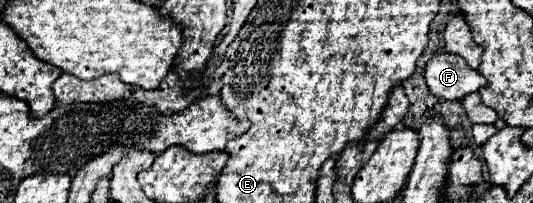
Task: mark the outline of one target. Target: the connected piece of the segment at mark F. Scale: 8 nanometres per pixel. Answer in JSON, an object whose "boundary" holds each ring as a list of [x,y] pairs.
{"boundary":[[[436,53],[430,59],[424,77],[434,97],[452,101],[458,101],[486,85],[486,79],[476,69],[468,67],[464,59],[452,53]]]}

